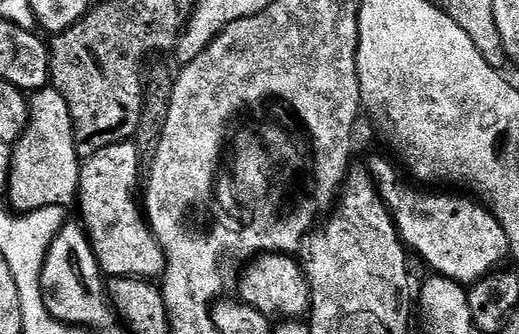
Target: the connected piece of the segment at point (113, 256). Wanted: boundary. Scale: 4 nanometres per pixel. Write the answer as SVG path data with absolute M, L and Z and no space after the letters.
M96 152L81 164L81 182L79 205L85 215L92 243L95 245L100 266L113 278L157 278L165 269L165 254L161 248L153 248L155 240L149 240L149 234L141 232L143 220L137 224L133 220L133 207L138 205L135 200L129 204L129 168L125 164L113 164L109 156L98 156Z

